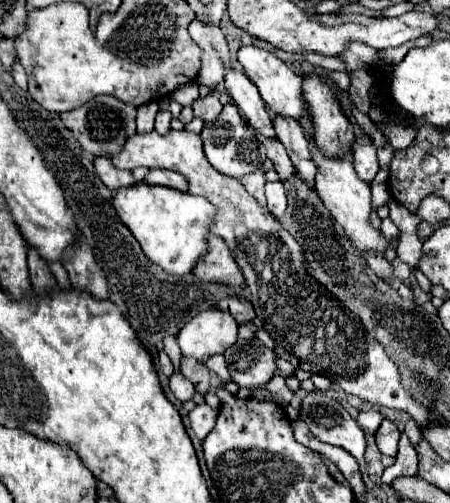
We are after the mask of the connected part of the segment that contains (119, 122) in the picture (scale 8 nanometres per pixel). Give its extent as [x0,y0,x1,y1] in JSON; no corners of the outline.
[60,95,136,155]

